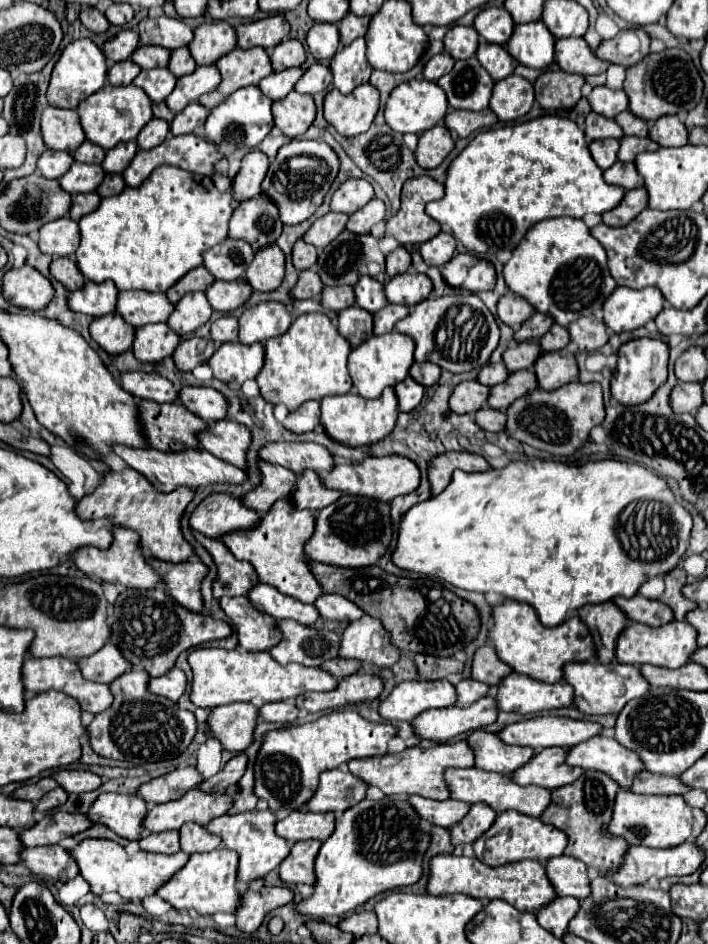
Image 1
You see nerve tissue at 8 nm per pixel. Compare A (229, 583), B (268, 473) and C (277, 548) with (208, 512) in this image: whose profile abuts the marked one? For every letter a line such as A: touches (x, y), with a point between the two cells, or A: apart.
A: touches (205, 535)
B: touches (249, 507)
C: touches (243, 530)

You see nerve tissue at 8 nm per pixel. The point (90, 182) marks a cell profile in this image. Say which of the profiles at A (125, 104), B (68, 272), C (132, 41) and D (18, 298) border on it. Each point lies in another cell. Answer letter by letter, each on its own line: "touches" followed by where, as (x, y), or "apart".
A: apart
B: apart
C: apart
D: apart

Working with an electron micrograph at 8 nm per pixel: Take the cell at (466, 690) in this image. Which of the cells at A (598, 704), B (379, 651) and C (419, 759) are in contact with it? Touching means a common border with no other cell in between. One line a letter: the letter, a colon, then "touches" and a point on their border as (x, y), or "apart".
A: apart
B: apart
C: apart

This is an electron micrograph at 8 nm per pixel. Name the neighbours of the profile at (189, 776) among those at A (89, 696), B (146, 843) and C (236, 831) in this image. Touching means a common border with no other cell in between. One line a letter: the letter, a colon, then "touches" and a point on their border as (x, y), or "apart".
A: apart
B: apart
C: apart

